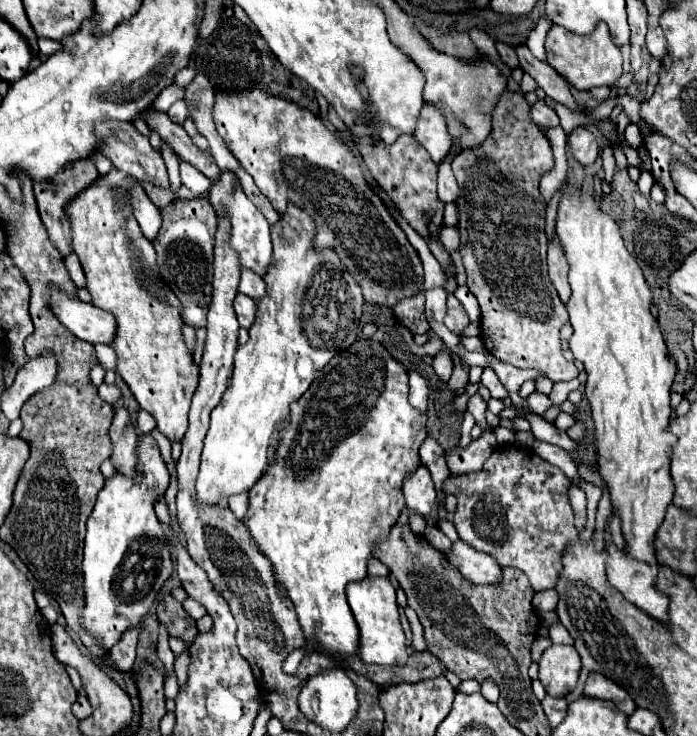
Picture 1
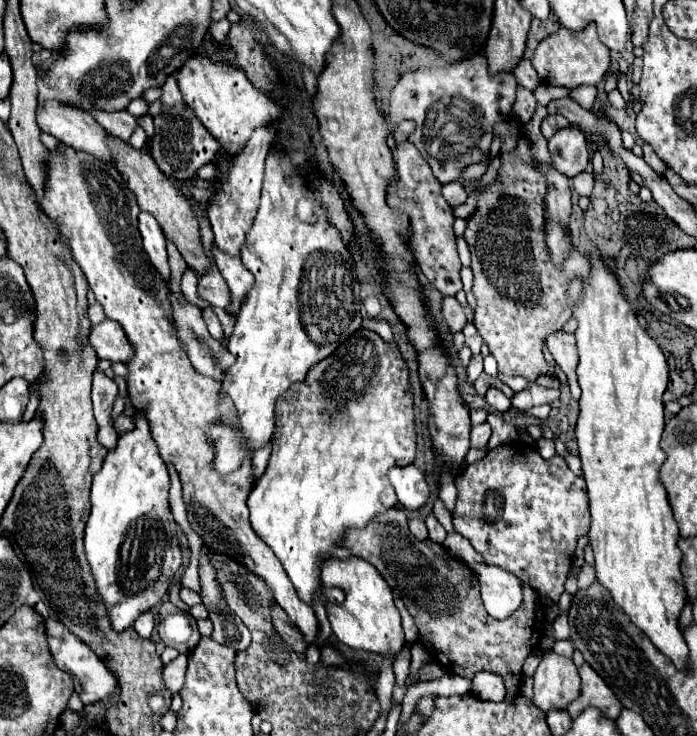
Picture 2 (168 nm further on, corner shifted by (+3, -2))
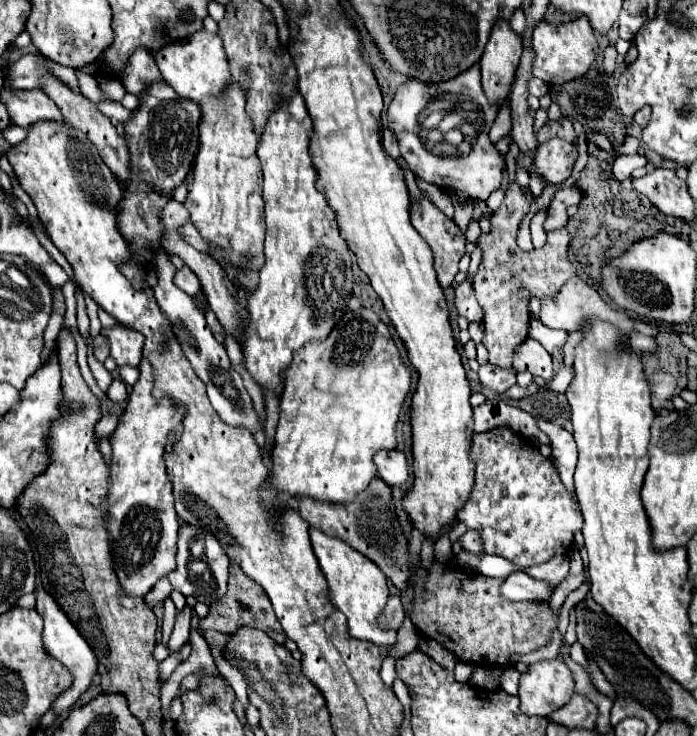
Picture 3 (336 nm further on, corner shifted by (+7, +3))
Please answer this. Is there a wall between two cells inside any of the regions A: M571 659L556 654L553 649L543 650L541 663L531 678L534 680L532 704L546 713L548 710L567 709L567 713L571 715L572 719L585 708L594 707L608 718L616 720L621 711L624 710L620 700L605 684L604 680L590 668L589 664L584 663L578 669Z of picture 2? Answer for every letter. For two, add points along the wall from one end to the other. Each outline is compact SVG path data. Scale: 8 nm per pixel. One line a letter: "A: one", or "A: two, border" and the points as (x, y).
A: two, border (578, 669), (581, 680), (580, 692), (566, 706), (567, 708)

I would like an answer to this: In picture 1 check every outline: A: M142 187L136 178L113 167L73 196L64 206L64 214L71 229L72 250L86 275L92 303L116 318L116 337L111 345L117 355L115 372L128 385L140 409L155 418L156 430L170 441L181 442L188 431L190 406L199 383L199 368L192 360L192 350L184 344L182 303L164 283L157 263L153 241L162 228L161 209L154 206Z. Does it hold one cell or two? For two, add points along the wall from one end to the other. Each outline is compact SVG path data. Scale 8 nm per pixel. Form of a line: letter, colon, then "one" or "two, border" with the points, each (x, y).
A: two, border (138, 184), (133, 184), (128, 191), (132, 212), (141, 232), (152, 241)

